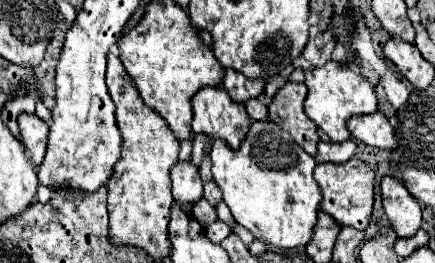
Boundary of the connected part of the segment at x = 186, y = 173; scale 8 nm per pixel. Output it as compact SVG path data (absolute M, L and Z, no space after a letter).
M179 162L171 168L171 190L173 200L181 208L197 204L203 198L203 182L199 170L191 162Z

